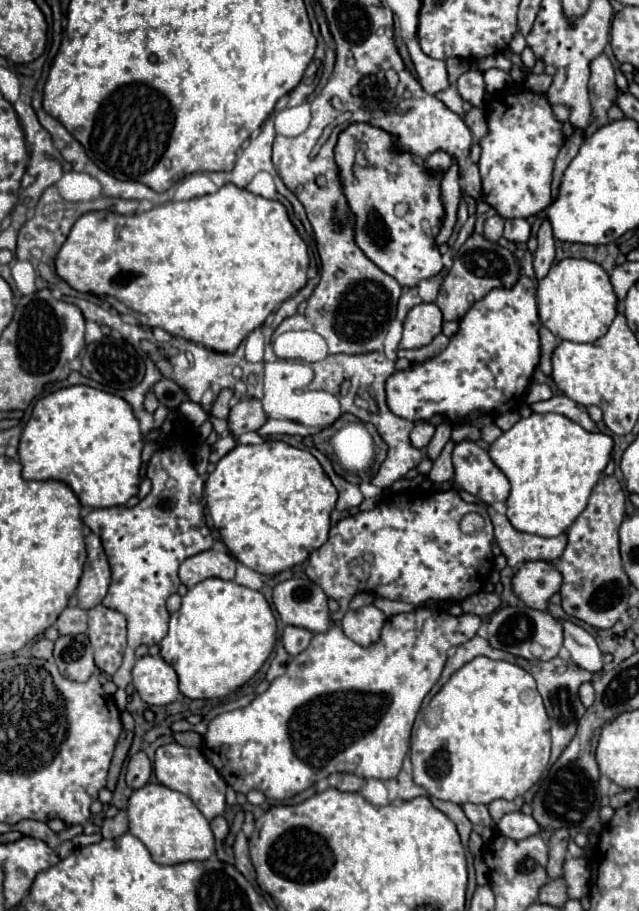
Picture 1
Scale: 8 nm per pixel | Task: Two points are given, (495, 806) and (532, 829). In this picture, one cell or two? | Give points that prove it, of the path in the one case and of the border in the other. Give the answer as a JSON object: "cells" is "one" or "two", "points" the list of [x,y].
{"cells":"two","points":[[494,825],[498,824],[498,821],[500,821],[500,819],[502,819],[504,815],[520,810]]}

